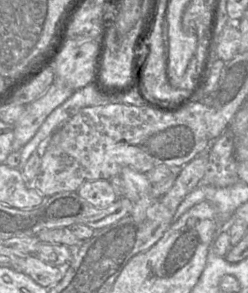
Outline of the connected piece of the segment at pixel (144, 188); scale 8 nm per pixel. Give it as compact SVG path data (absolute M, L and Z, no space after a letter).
M127 166L122 168L119 175L125 184L124 197L133 203L131 216L138 222L144 221L147 209L156 200L151 196L151 182L145 173Z

